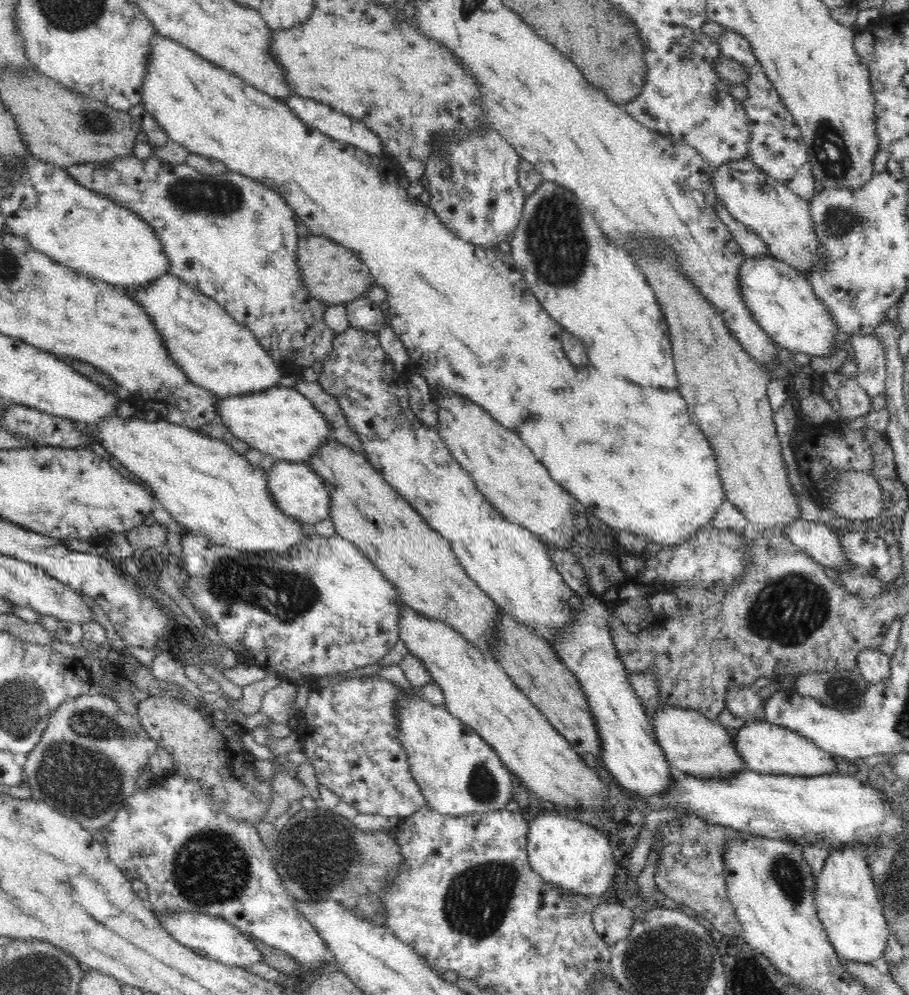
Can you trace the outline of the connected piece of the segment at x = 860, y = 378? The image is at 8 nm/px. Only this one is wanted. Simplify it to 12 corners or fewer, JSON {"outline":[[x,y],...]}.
{"outline":[[852,334],[855,379],[870,398],[885,392],[886,353],[875,334]]}

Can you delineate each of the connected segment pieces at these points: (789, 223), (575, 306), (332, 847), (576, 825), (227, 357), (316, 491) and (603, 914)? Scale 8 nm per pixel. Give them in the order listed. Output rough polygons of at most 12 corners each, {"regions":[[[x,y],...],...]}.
{"regions":[[[750,158],[711,172],[725,209],[802,274],[819,263],[808,200]],[[543,180],[509,239],[594,366],[676,389],[665,314],[592,211]],[[323,807],[279,830],[295,899],[336,899],[383,924],[402,858],[391,833]],[[558,808],[528,822],[529,865],[591,899],[621,872],[608,838]],[[170,273],[124,288],[188,380],[218,397],[286,374]],[[276,461],[268,491],[282,514],[313,533],[329,517],[318,473]],[[618,903],[596,904],[593,925],[608,945],[628,938],[635,915]]]}

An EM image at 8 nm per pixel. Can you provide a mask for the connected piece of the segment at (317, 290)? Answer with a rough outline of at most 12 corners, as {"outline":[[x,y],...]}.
{"outline":[[326,237],[298,239],[304,288],[328,305],[375,284],[368,267]]}

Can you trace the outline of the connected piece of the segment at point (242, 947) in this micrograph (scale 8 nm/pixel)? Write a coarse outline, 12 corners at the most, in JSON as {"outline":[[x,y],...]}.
{"outline":[[158,913],[166,932],[224,965],[262,961],[250,938],[222,917]]}

